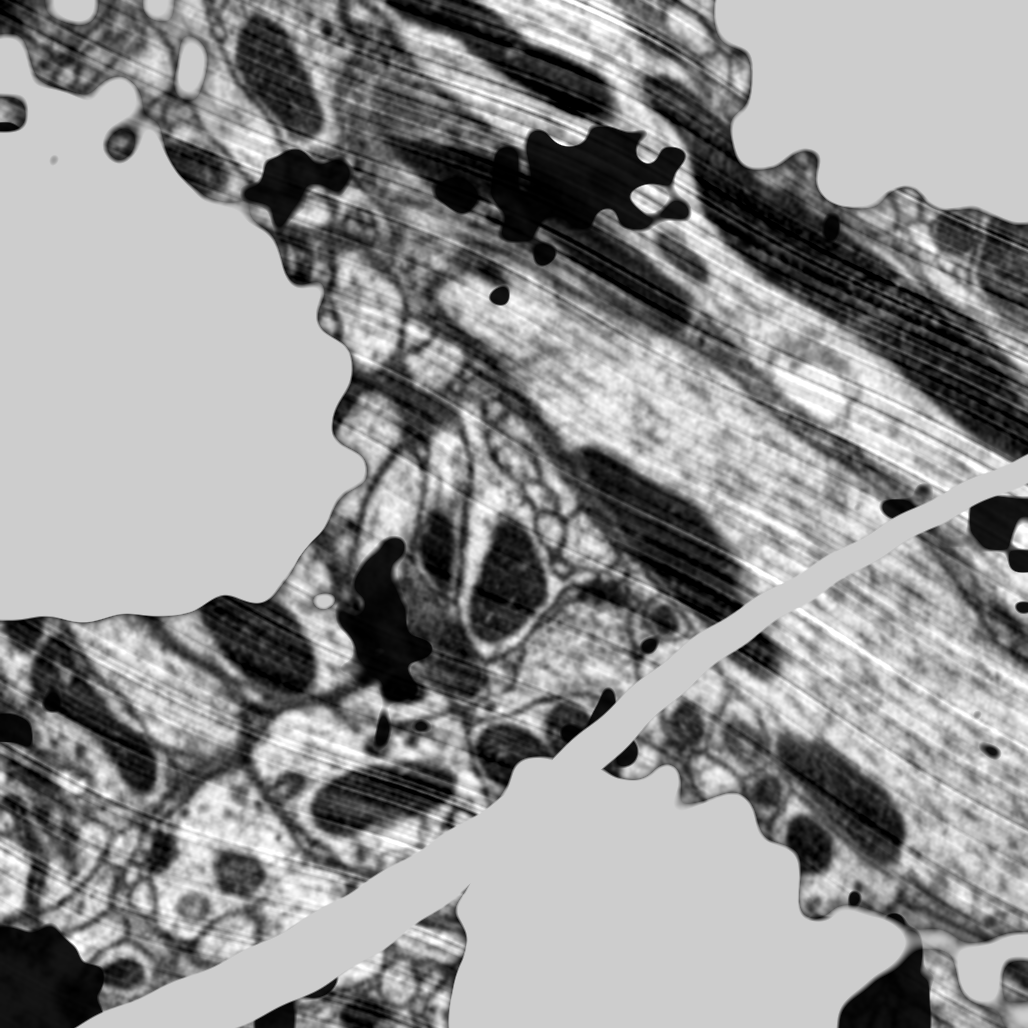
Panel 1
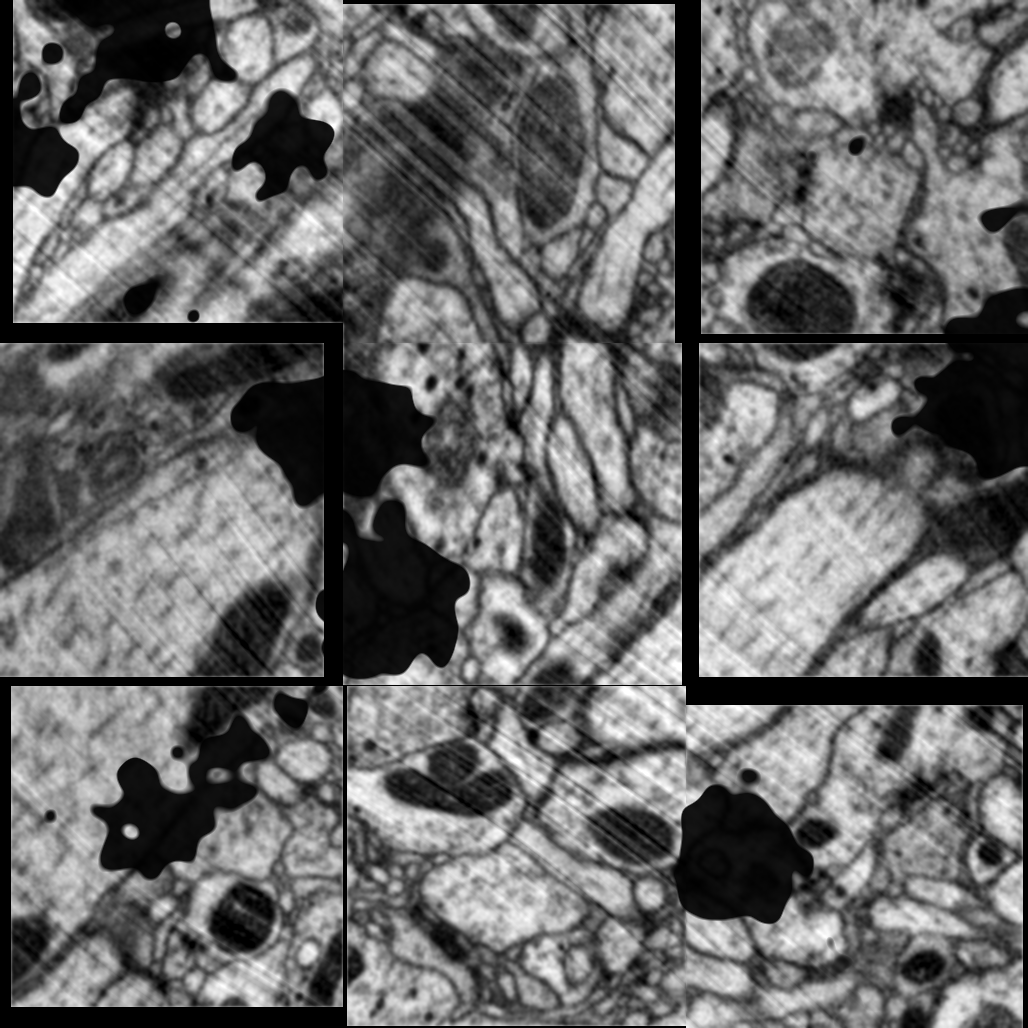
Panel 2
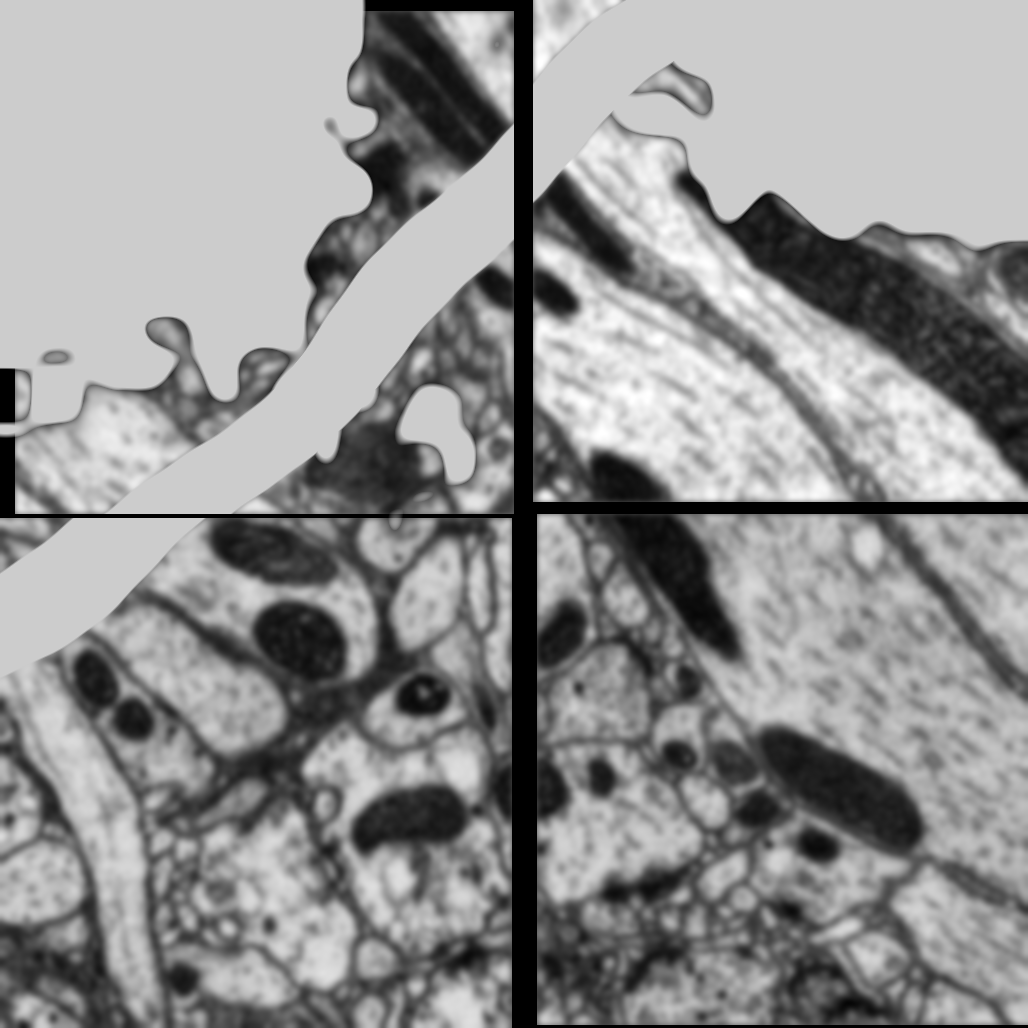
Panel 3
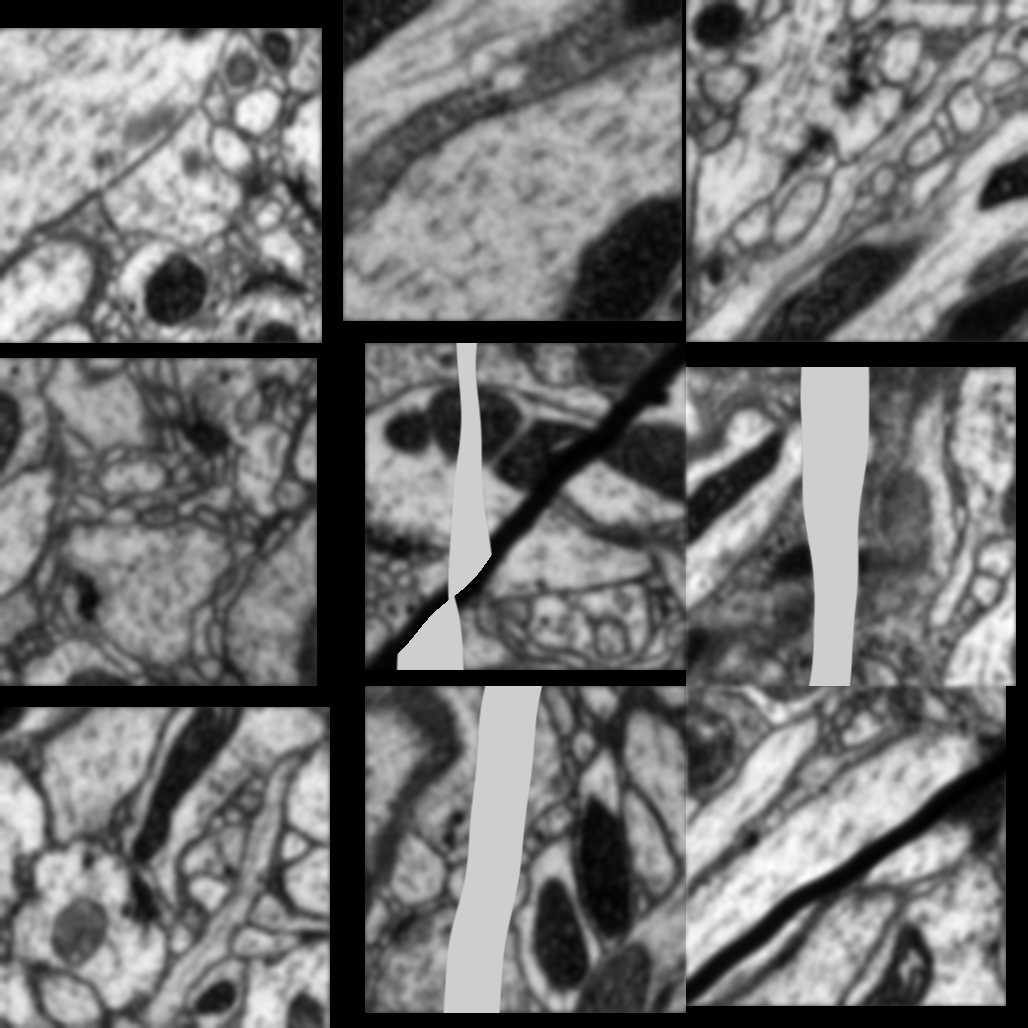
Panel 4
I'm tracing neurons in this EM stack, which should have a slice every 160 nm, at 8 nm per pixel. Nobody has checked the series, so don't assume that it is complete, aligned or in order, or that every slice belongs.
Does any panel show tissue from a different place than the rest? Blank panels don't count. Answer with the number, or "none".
none

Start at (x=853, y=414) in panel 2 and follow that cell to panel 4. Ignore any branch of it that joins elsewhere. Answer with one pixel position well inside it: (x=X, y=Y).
(x=865, y=726)

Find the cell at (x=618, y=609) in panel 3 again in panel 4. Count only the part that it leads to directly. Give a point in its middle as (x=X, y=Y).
(x=416, y=876)

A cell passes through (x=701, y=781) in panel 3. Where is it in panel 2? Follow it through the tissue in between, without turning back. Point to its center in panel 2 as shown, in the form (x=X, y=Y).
(x=306, y=760)

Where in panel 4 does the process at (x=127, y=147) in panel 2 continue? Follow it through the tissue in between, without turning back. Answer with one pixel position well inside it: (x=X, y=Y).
(x=752, y=229)

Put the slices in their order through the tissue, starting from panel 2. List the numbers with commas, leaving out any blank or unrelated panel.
2, 4, 1, 3

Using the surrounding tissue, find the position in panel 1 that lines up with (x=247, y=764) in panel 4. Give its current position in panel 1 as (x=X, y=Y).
(x=41, y=739)

